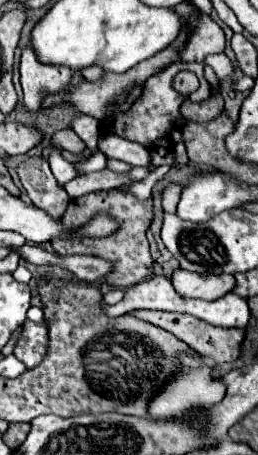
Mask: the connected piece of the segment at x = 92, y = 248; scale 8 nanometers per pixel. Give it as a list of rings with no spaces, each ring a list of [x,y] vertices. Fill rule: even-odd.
[[[101,190],[101,192],[91,192],[85,194],[77,200],[71,200],[65,214],[63,214],[63,224],[65,226],[83,226],[83,222],[87,222],[87,218],[91,218],[91,214],[99,214],[99,210],[109,212],[117,222],[119,222],[119,230],[111,236],[111,238],[99,238],[99,240],[91,240],[91,238],[61,238],[59,242],[51,242],[53,250],[61,256],[69,256],[69,254],[91,254],[91,256],[101,256],[105,260],[109,260],[115,270],[111,274],[107,274],[107,284],[117,286],[117,288],[127,288],[133,286],[145,278],[151,276],[151,254],[149,254],[149,244],[145,238],[145,232],[149,230],[151,222],[153,222],[153,200],[137,200],[131,192],[125,190]]]

